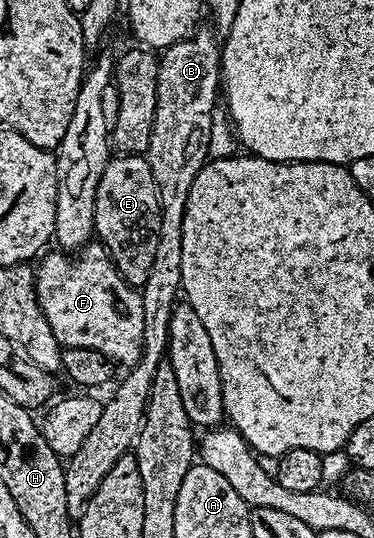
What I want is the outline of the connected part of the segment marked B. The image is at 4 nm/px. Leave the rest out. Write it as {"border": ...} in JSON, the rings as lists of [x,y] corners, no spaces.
{"border":[[[197,30],[193,35],[186,37],[185,40],[179,41],[175,45],[164,49],[160,53],[159,61],[157,63],[157,102],[155,106],[155,118],[153,119],[153,129],[151,130],[151,138],[149,139],[149,146],[147,149],[147,159],[150,164],[152,177],[155,178],[155,186],[159,190],[159,202],[161,203],[161,229],[159,230],[159,246],[155,246],[155,260],[151,263],[151,272],[147,275],[147,280],[144,285],[139,288],[141,294],[141,301],[143,302],[143,350],[141,357],[137,364],[132,365],[128,369],[129,372],[121,381],[116,381],[117,389],[113,392],[113,400],[105,400],[101,405],[101,413],[99,414],[99,422],[95,422],[95,426],[91,430],[91,434],[87,434],[87,438],[83,438],[83,446],[79,446],[79,450],[74,456],[68,457],[65,464],[65,485],[67,486],[67,510],[69,515],[74,518],[79,518],[84,514],[85,507],[89,499],[95,494],[95,490],[99,490],[99,486],[103,482],[103,478],[107,478],[107,474],[111,470],[111,466],[115,466],[115,462],[119,462],[121,456],[126,455],[134,447],[137,439],[140,436],[141,427],[144,425],[145,411],[148,410],[148,398],[151,394],[152,382],[155,379],[155,372],[159,367],[159,362],[166,359],[169,350],[169,331],[171,330],[171,314],[173,313],[173,305],[178,303],[179,297],[182,295],[181,279],[183,278],[183,222],[185,218],[185,211],[187,210],[187,200],[191,194],[191,188],[195,182],[195,178],[199,174],[199,170],[209,160],[209,143],[211,142],[211,122],[213,121],[213,113],[218,111],[219,104],[217,104],[217,96],[219,100],[219,89],[223,84],[223,77],[221,74],[221,49],[222,45],[219,43],[219,36],[216,31],[203,32]]]}

